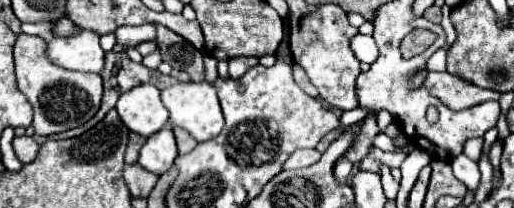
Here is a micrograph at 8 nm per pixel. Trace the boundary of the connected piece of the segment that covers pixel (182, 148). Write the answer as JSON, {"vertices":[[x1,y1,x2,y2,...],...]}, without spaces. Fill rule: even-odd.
{"vertices":[[173,129,175,131,175,139,177,139,177,151,179,151,179,155,185,155,185,153,189,153,195,145,197,145,197,141,193,139,193,137,189,137,189,133,185,133,183,129]]}

